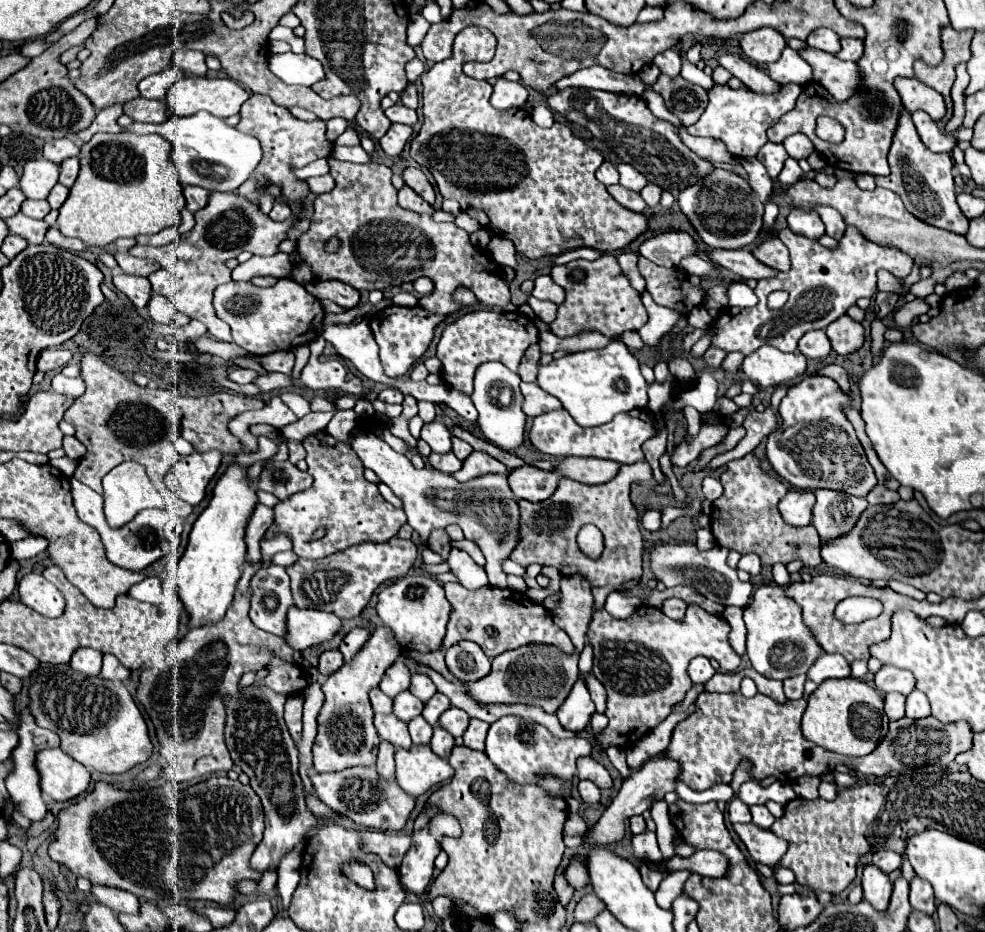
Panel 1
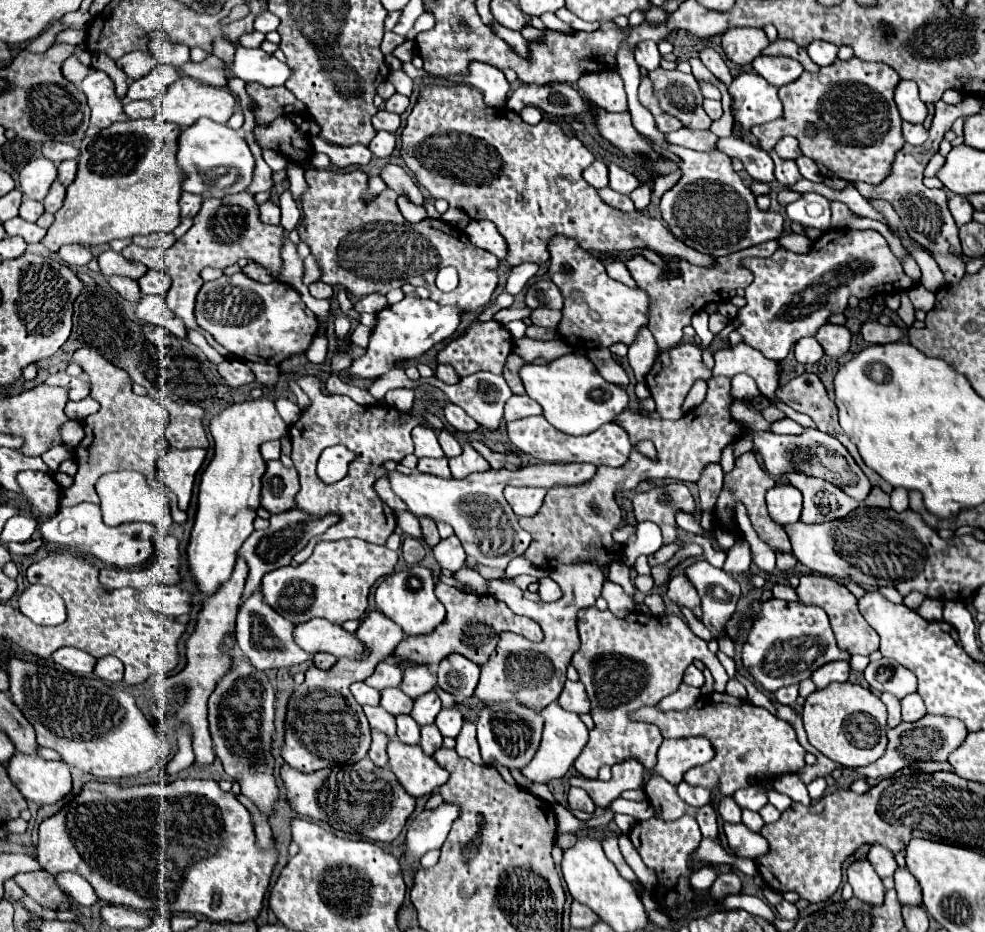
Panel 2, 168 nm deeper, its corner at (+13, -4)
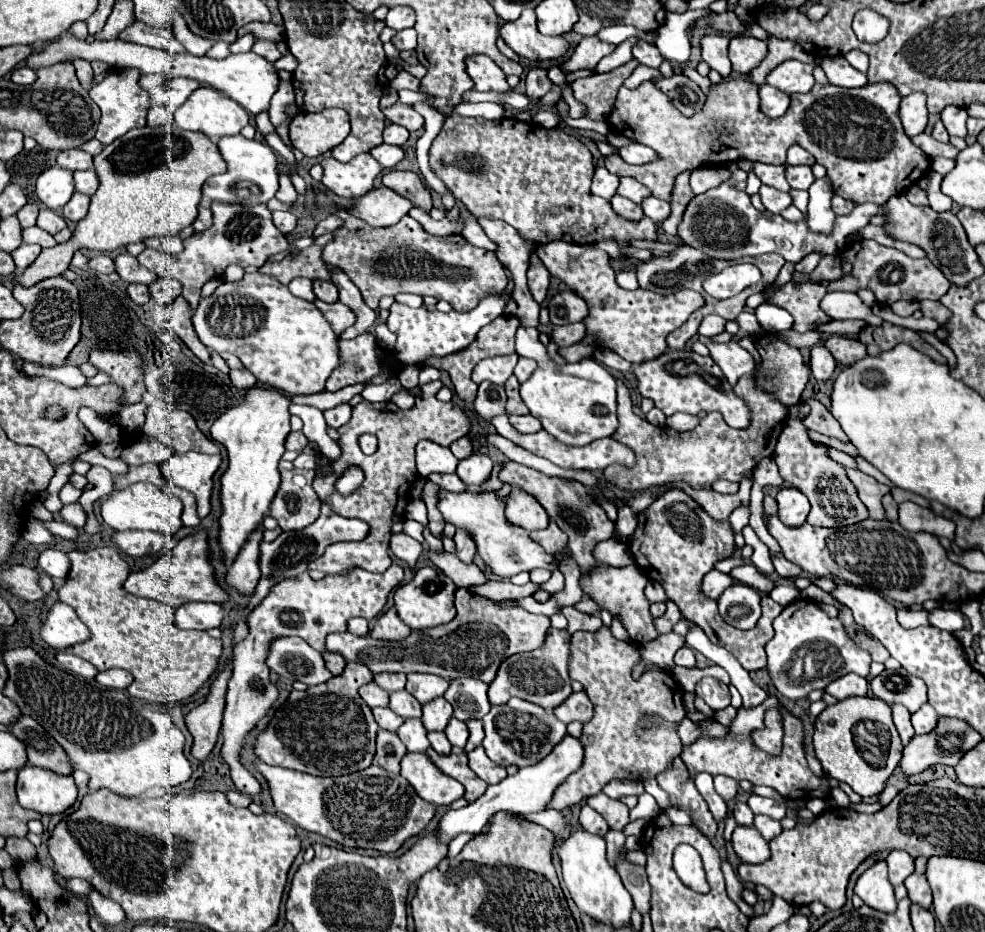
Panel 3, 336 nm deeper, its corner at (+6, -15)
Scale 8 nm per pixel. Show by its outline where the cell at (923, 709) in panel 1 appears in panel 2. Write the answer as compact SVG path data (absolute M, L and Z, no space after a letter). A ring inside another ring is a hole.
M917 693L907 695L905 699L901 699L901 705L903 705L903 721L911 721L913 723L913 721L925 717L925 713L927 713L925 703Z

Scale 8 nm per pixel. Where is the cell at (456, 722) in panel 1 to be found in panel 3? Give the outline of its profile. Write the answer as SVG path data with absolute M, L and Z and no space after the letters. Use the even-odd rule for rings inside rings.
M450 718L450 722L448 722L448 726L446 726L444 732L446 732L446 736L448 736L448 740L450 740L452 746L460 746L460 748L466 746L466 740L468 740L468 728L466 728L466 724L464 724L462 720Z

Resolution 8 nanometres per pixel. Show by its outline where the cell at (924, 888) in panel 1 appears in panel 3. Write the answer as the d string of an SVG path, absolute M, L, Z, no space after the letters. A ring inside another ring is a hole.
M910 874L904 882L906 890L908 890L908 898L912 904L918 904L926 910L932 908L932 892L930 892L930 886L928 886L928 880L926 876L918 876L918 874Z

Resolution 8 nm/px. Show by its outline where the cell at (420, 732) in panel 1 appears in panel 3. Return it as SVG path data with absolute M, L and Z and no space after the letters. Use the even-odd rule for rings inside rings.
M406 720L402 724L402 728L398 730L398 736L406 744L408 752L426 752L430 748L428 738L426 738L426 730L420 720Z

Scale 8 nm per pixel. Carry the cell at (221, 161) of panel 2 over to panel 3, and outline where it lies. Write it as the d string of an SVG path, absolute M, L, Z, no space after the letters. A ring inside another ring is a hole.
M242 134L236 136L222 136L218 140L218 150L228 166L224 174L210 176L204 186L202 194L208 202L226 202L226 204L244 204L244 206L256 206L260 202L268 202L274 198L278 190L278 160L270 146L258 142L258 140L246 140Z

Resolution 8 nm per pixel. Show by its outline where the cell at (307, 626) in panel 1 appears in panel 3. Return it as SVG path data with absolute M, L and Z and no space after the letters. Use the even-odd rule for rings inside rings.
M458 588L454 594L456 616L444 626L430 628L428 632L412 632L402 644L400 642L382 642L370 636L354 636L350 632L344 634L328 634L326 650L338 652L346 662L366 664L372 674L382 672L426 672L436 674L446 680L470 676L480 678L490 684L496 676L498 666L512 654L530 652L544 646L546 630L550 626L548 616L536 616L518 606L496 606L492 600L486 600L468 588Z

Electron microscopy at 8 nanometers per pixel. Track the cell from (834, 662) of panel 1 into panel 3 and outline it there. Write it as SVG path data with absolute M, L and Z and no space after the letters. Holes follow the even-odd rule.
M846 674L846 676L830 682L826 692L832 694L836 700L844 700L848 696L866 696L868 680L858 674Z

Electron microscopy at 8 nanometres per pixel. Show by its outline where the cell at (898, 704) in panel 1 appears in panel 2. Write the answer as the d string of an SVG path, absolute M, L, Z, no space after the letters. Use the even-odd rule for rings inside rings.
M883 693L881 701L887 705L887 711L889 711L889 727L899 725L903 721L901 719L901 703L899 703L899 699L895 695L891 695L891 693Z

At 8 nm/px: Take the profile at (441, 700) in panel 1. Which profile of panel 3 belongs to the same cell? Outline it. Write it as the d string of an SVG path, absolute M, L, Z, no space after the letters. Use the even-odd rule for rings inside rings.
M436 698L428 704L422 706L422 724L428 732L436 730L436 732L442 732L448 724L448 720L452 718L452 706L444 700L444 698Z

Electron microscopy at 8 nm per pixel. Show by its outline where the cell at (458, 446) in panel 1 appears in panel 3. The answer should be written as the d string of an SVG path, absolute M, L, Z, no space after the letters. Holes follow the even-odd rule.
M464 436L464 438L456 440L456 442L450 446L450 450L452 450L452 454L454 454L458 460L464 460L464 458L468 458L468 456L472 454L472 444L470 444L470 440Z

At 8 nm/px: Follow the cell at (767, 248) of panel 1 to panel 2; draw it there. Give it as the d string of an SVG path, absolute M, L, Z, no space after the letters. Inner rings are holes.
M765 241L763 245L753 245L751 249L743 249L743 253L731 253L727 257L715 257L715 265L711 267L699 267L689 261L669 257L665 259L665 265L655 265L647 261L645 257L637 255L627 261L627 267L631 271L631 277L635 279L637 287L647 291L651 297L651 313L649 313L649 331L653 333L657 345L661 351L671 349L673 345L681 343L683 327L691 323L691 317L701 311L707 303L721 303L729 301L731 293L739 287L747 287L753 281L753 273L743 269L739 261L749 255L759 257L771 257L777 249L777 241Z

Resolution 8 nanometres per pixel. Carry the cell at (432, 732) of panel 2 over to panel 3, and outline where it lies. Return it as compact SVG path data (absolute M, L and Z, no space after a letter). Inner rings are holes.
M428 732L428 740L438 754L450 754L450 742L444 732Z

